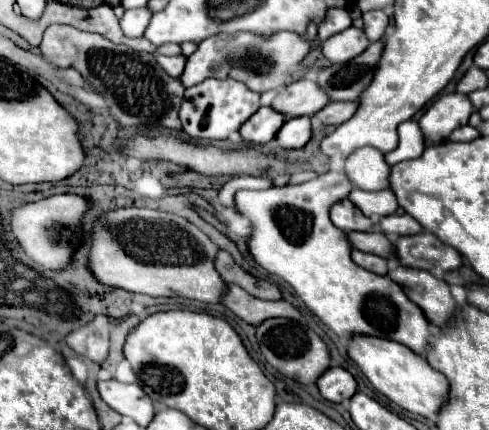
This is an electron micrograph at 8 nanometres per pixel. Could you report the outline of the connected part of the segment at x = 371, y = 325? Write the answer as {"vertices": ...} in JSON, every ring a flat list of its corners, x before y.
{"vertices":[[335,170,303,184,273,186,261,192,239,190,235,196,237,212,253,222,249,250,267,272,293,286,307,308,339,338,377,336,421,354,431,336,429,322,425,322,421,308,387,276,357,268,351,260,351,244,345,240,345,232,335,228,329,220,329,206,347,198,349,192,351,180,345,172]]}

